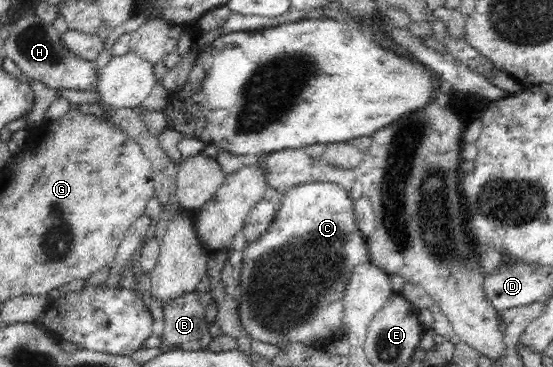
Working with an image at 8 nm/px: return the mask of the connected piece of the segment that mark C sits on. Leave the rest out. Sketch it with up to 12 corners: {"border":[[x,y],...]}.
{"border":[[284,191],[244,252],[243,329],[324,346],[369,260],[354,201]]}

